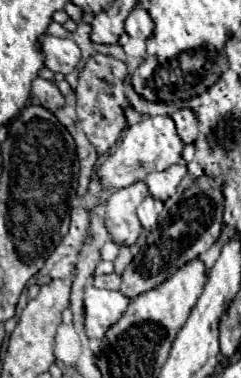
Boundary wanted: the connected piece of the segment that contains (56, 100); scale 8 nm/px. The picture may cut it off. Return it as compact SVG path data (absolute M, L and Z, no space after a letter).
M36 78L32 82L32 96L40 100L40 104L50 112L56 112L60 106L64 106L64 96L56 88L56 84L44 78Z

